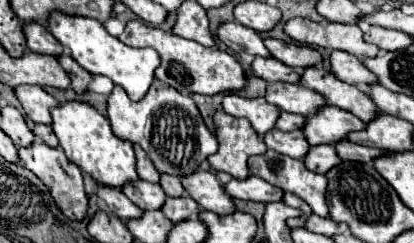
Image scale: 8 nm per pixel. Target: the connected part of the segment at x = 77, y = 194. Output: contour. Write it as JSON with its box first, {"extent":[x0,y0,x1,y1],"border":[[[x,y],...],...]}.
{"extent":[18,140,88,222],"border":[[[36,140],[30,148],[20,148],[18,154],[20,154],[22,166],[28,168],[28,170],[32,170],[46,184],[46,188],[50,190],[56,206],[62,210],[62,214],[68,220],[80,222],[80,220],[86,218],[88,196],[84,192],[84,176],[82,176],[82,172],[78,172],[78,168],[74,168],[74,164],[70,164],[66,160],[66,156],[62,156],[60,148],[50,148],[46,144],[42,144],[40,140]]]}

